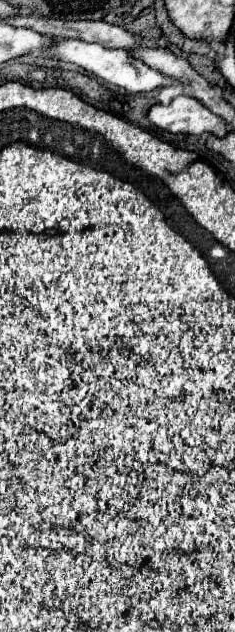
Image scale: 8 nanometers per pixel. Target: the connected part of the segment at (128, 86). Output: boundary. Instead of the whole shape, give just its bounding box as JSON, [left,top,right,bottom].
[52,40,178,94]

